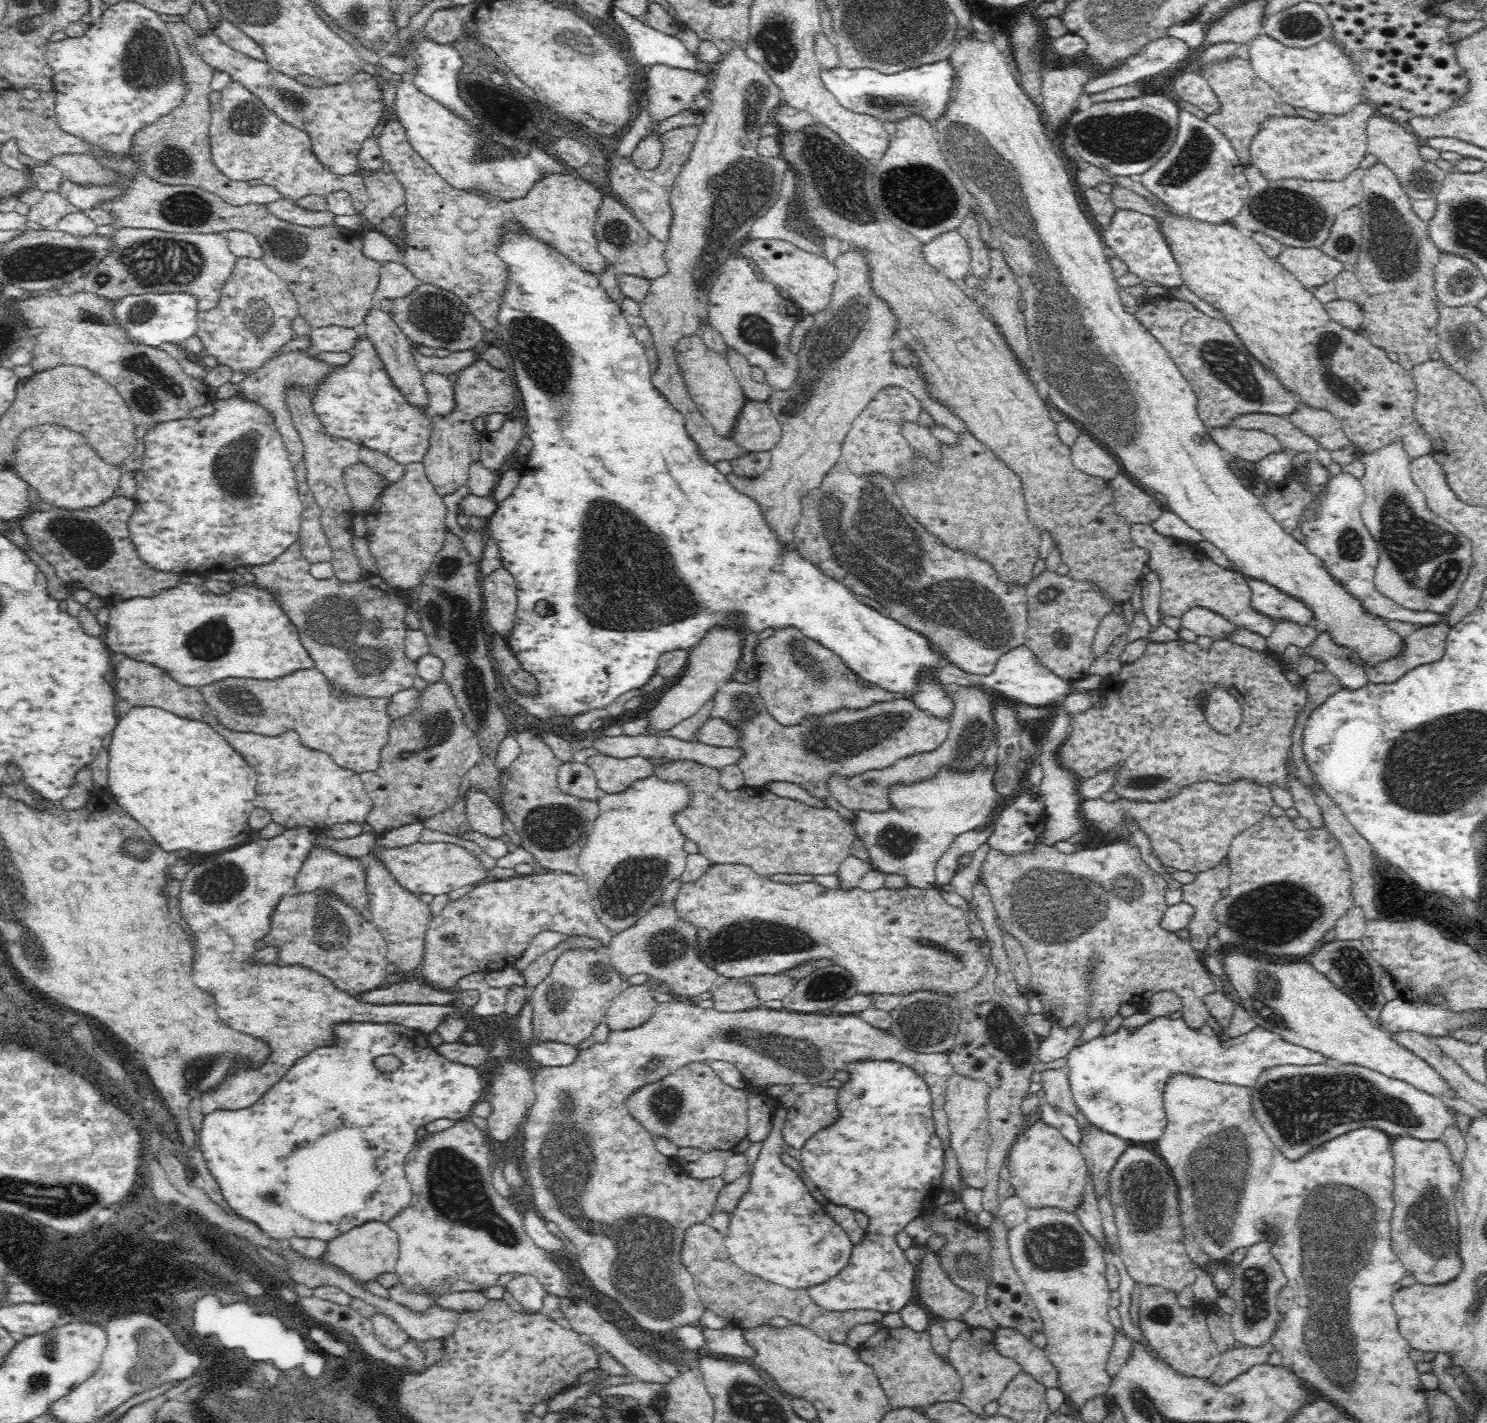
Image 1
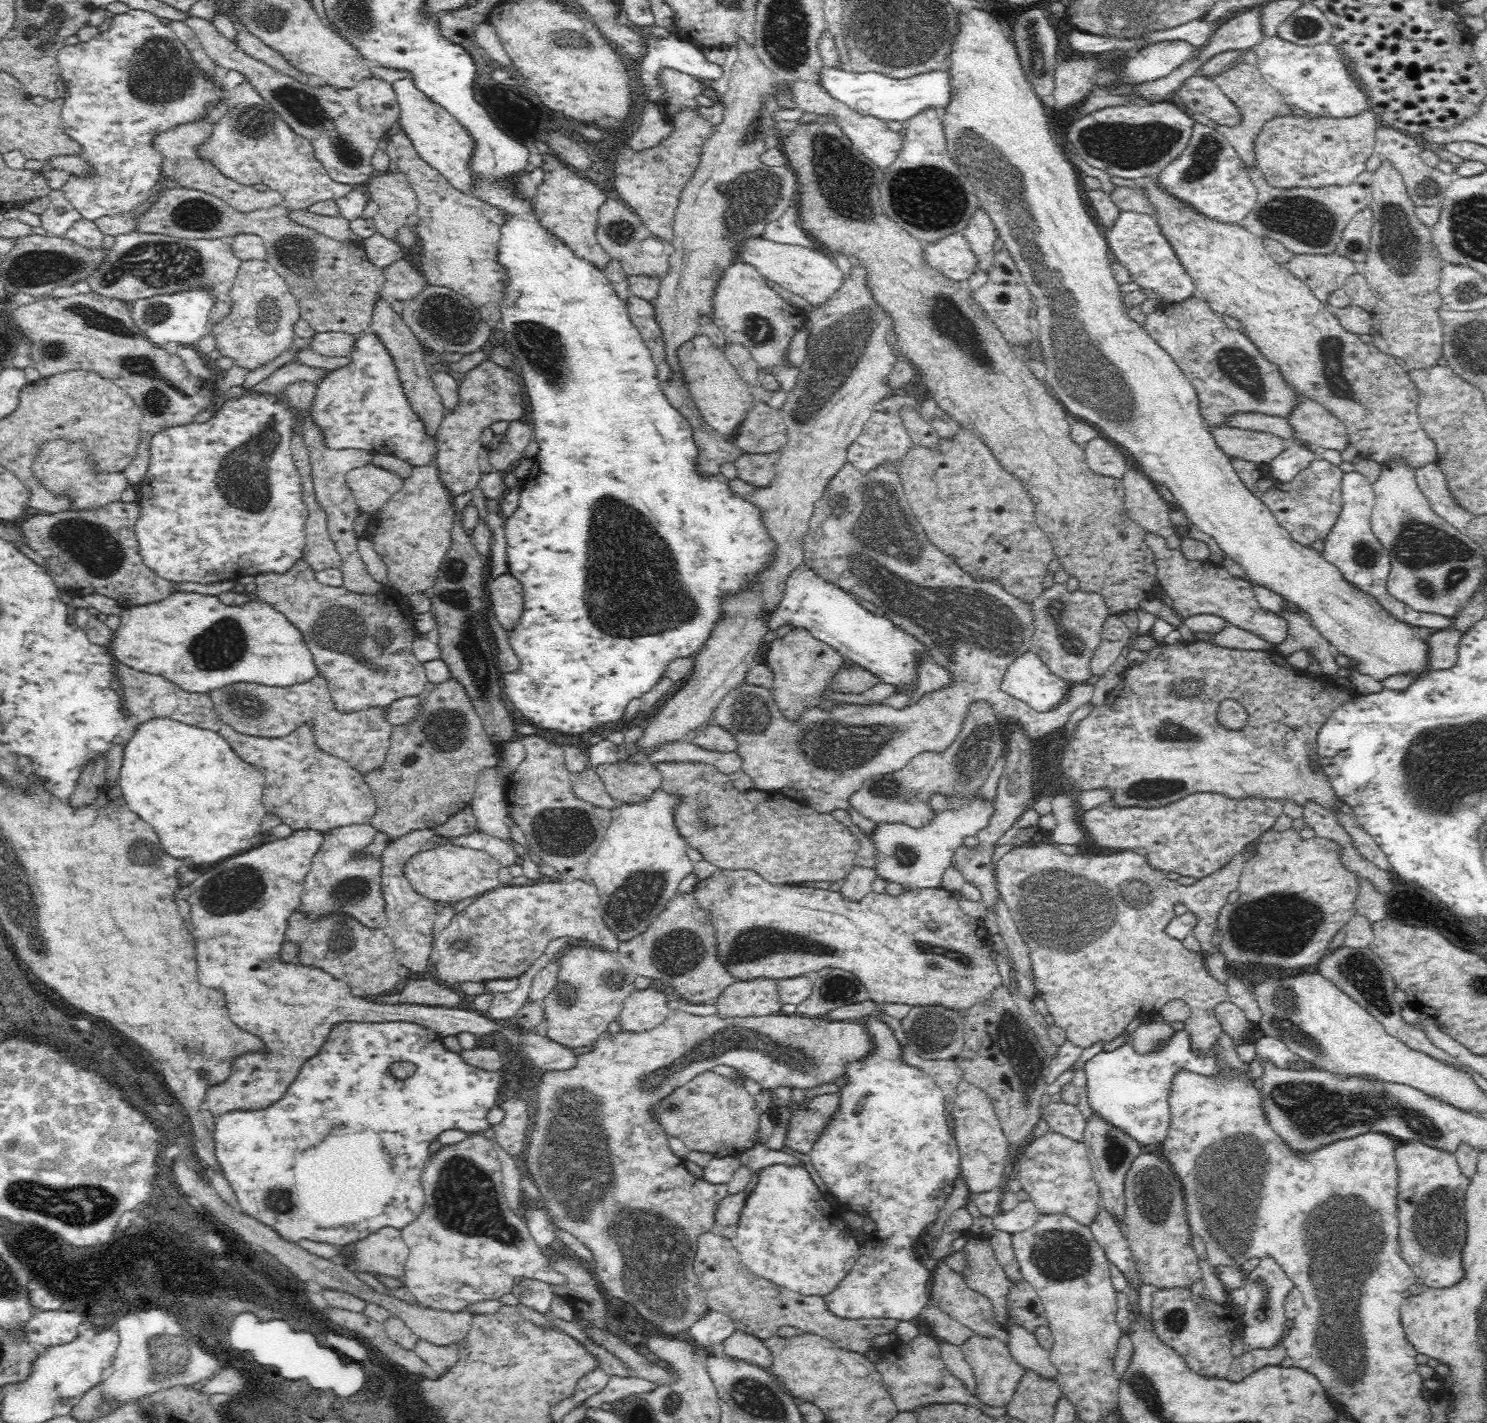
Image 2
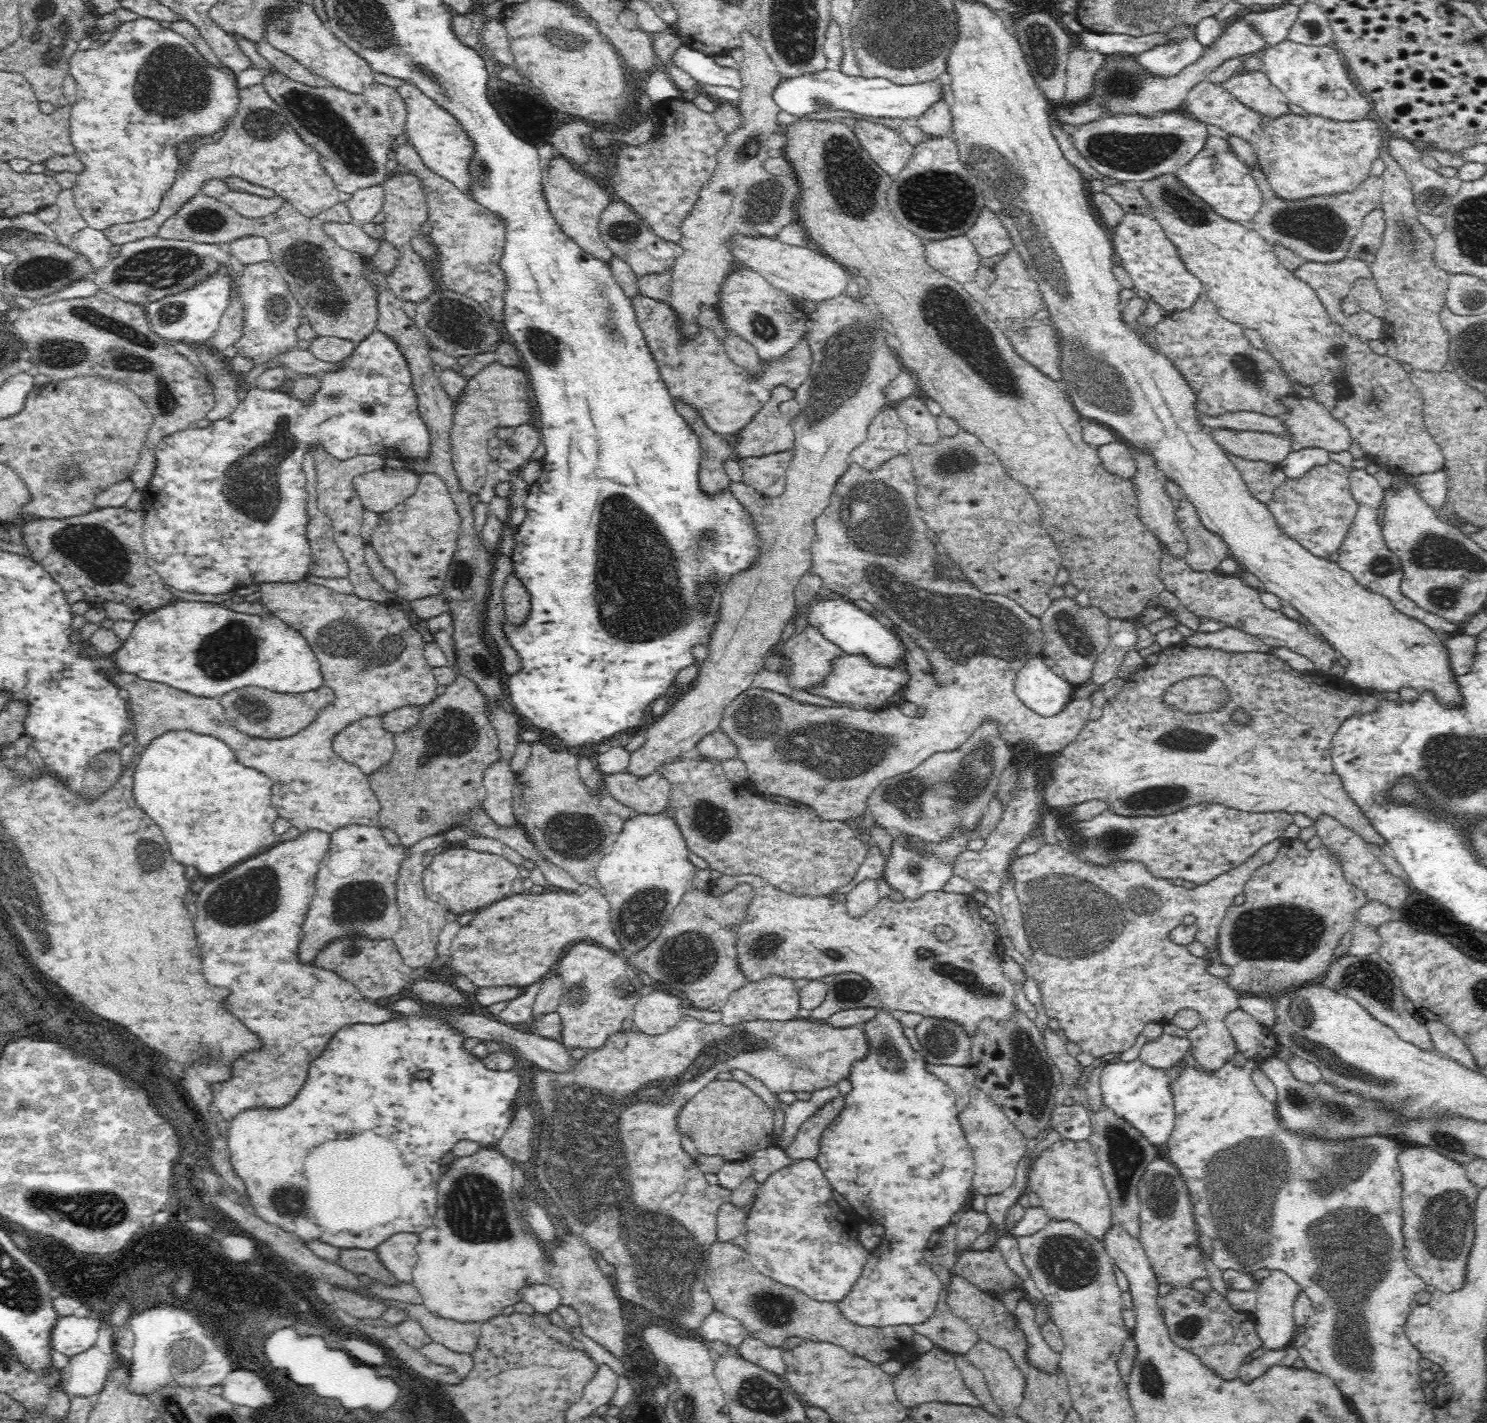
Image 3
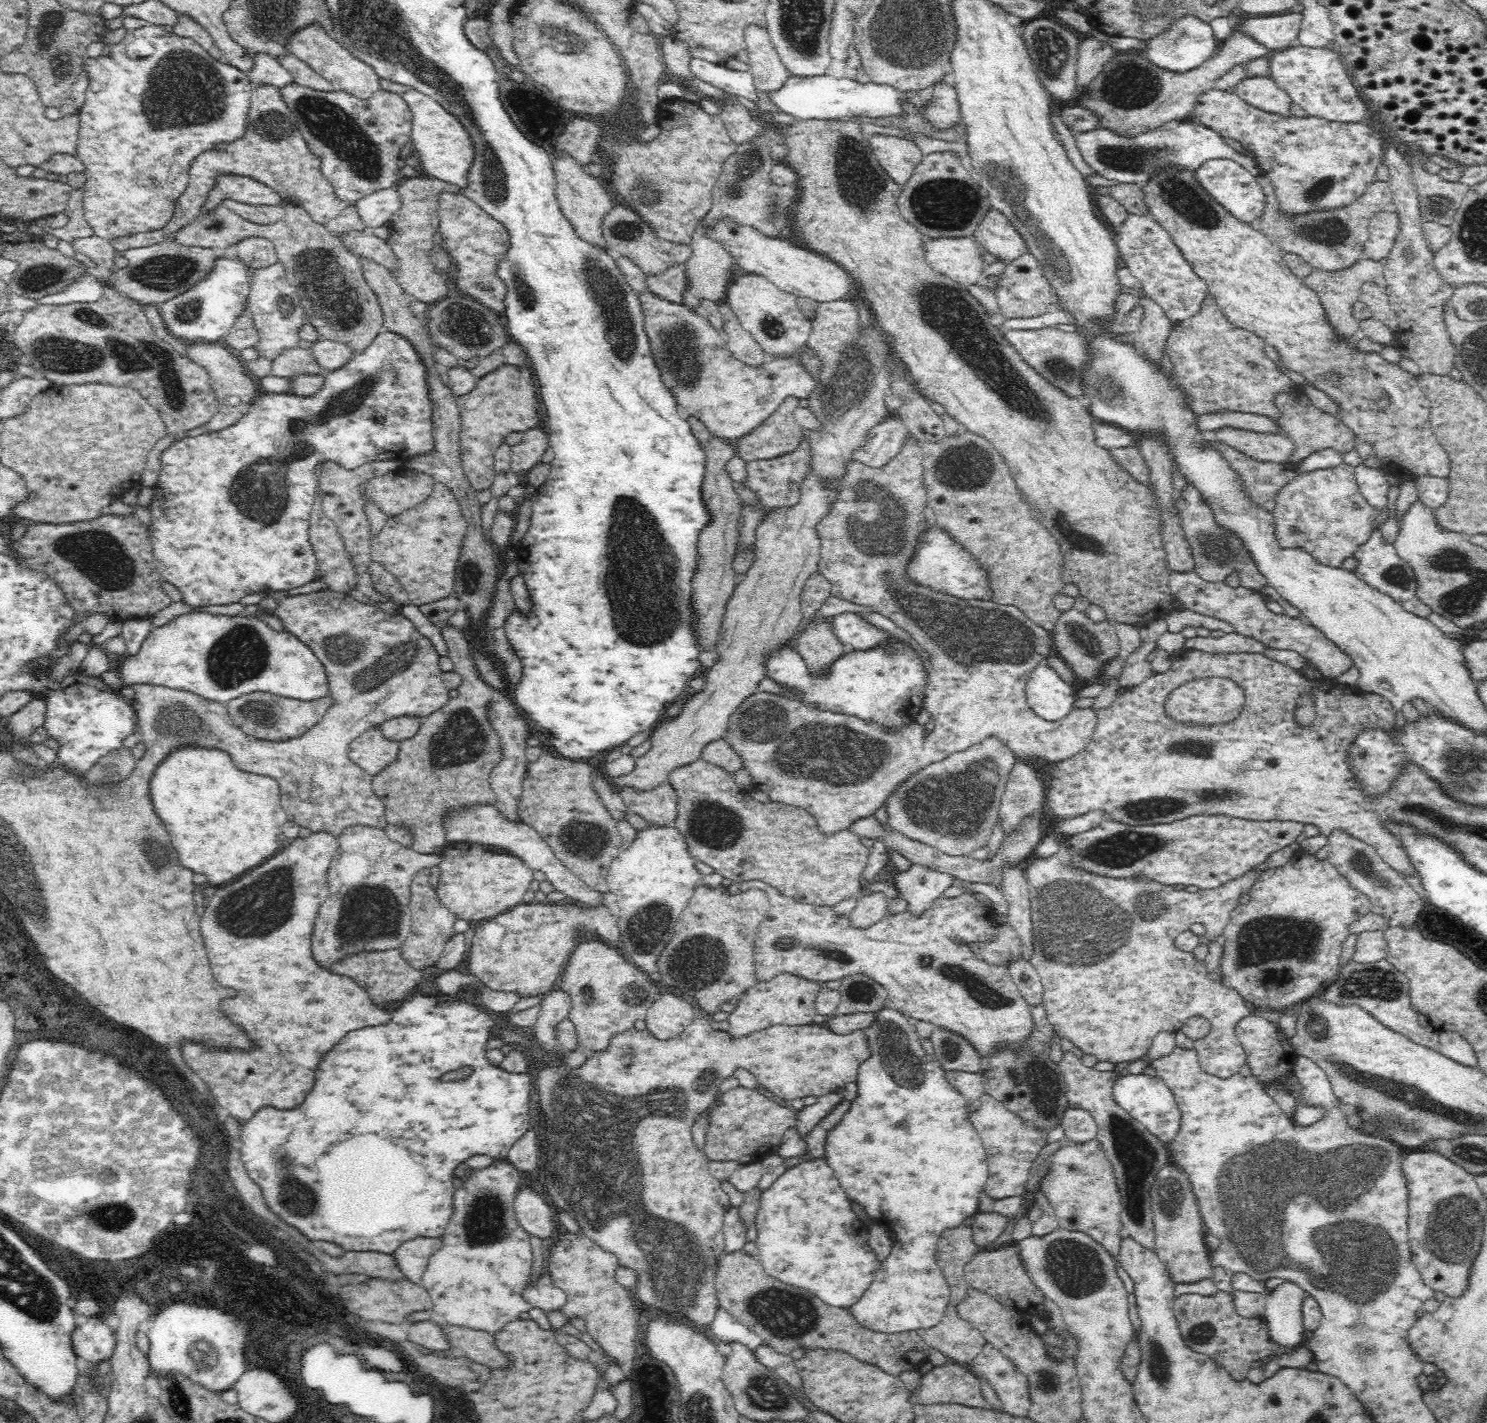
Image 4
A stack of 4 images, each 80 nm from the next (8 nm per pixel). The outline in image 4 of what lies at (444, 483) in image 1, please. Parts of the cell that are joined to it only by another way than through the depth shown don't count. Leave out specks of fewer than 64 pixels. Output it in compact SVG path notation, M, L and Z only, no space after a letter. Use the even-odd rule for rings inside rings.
M500 365L494 370L487 372L486 375L480 377L473 386L473 389L466 395L460 395L457 398L457 407L460 417L460 468L464 471L469 488L474 491L489 489L493 485L496 476L494 471L494 456L492 452L504 443L504 438L512 432L530 430L530 428L538 428L540 426L540 418L538 417L538 400L536 399L535 380L530 371L529 366L510 366Z

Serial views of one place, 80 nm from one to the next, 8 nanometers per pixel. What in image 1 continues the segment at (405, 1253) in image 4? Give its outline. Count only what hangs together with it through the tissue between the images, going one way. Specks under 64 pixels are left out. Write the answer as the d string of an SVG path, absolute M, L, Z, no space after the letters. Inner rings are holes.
M369 1220L354 1225L324 1241L324 1252L319 1260L336 1266L336 1269L350 1275L356 1282L368 1282L380 1274L393 1272L397 1258L397 1238L395 1232L384 1222Z

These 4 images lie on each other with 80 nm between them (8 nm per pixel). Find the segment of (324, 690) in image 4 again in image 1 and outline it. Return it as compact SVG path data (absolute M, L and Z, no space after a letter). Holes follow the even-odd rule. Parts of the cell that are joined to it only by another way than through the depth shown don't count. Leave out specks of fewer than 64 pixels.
M178 582L174 588L166 588L166 590L160 590L156 596L150 596L150 598L126 598L126 600L118 600L118 602L112 602L110 606L106 606L108 610L108 620L106 620L106 626L102 634L104 644L110 651L122 652L135 660L144 660L145 662L152 663L158 668L168 671L171 678L178 682L182 686L204 686L204 684L212 684L216 680L224 680L224 678L230 678L230 676L236 676L237 678L256 678L257 680L272 680L278 678L278 676L286 676L294 670L300 670L300 668L314 668L315 661L311 658L311 655L305 650L305 647L301 644L299 634L297 633L297 626L293 623L293 620L288 618L288 614L282 610L282 606L278 604L278 598L272 590L268 588L262 588L260 584L252 582L252 584L232 584L230 592L212 592L212 590L202 590L198 584L190 584L190 582Z

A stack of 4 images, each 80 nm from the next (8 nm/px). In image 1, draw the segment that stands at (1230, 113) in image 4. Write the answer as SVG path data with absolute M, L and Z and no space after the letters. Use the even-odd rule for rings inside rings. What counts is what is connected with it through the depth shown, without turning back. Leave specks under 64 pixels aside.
M1179 71L1175 73L1171 84L1180 100L1191 103L1206 113L1219 107L1214 93L1199 73ZM1365 99L1354 105L1350 112L1338 116L1322 116L1317 120L1299 116L1264 119L1249 146L1250 165L1271 180L1344 180L1360 167L1367 154L1366 120L1375 112L1371 102Z

